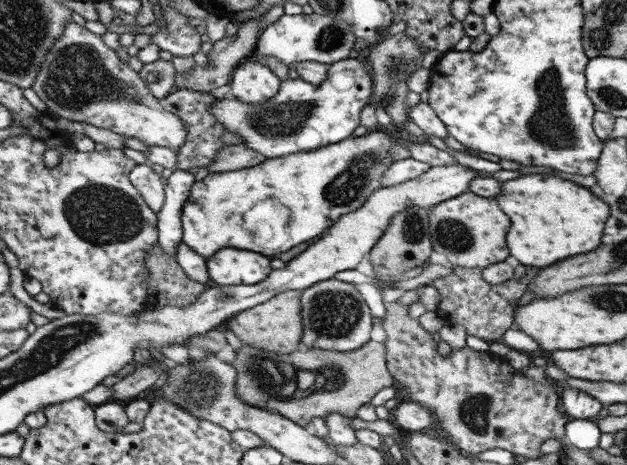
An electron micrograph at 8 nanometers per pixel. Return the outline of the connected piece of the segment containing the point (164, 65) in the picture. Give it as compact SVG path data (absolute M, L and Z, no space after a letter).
M158 59L154 62L143 64L137 75L145 83L152 96L159 100L174 90L174 73L175 70L171 61Z

